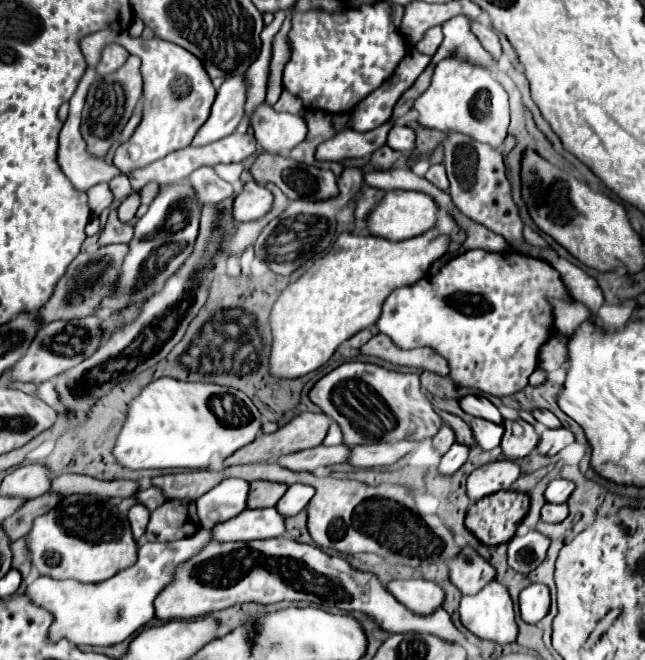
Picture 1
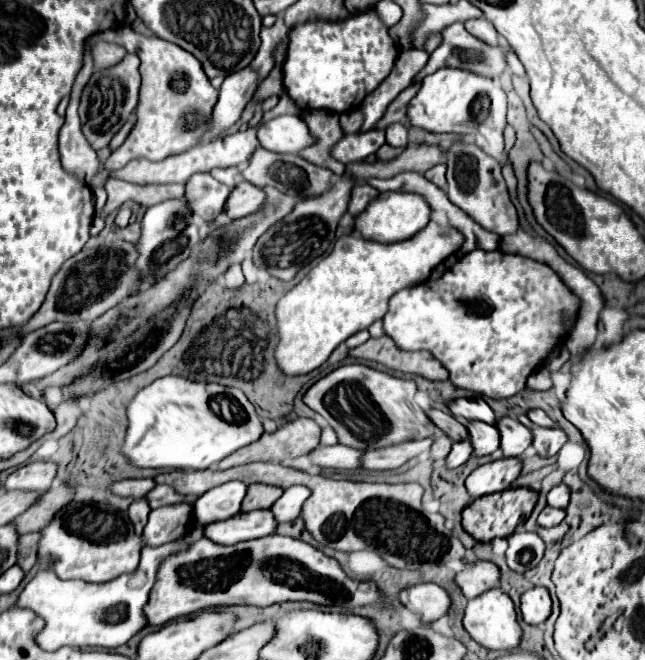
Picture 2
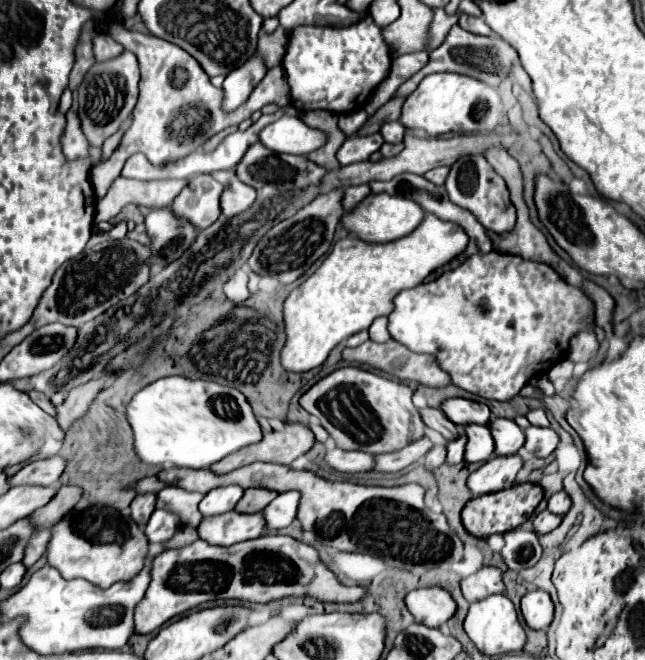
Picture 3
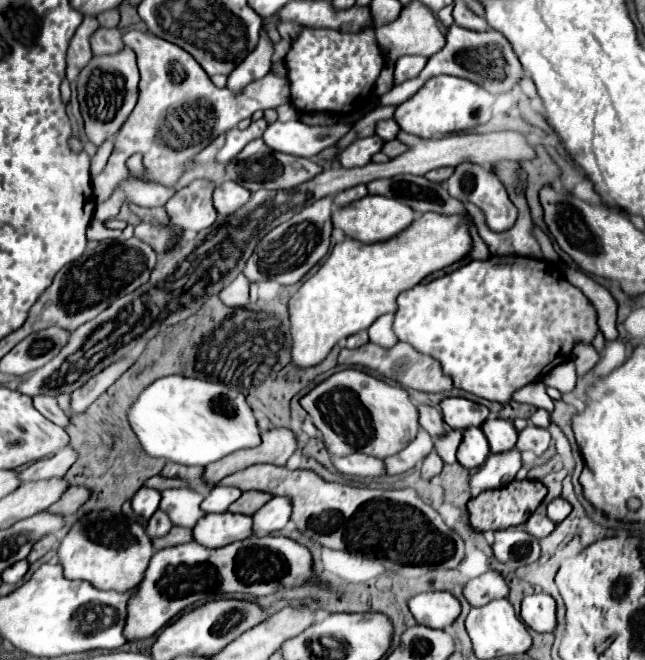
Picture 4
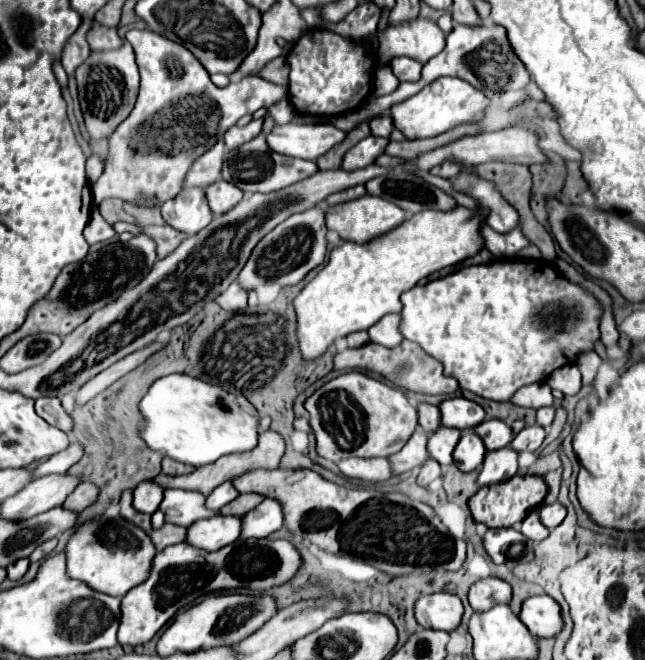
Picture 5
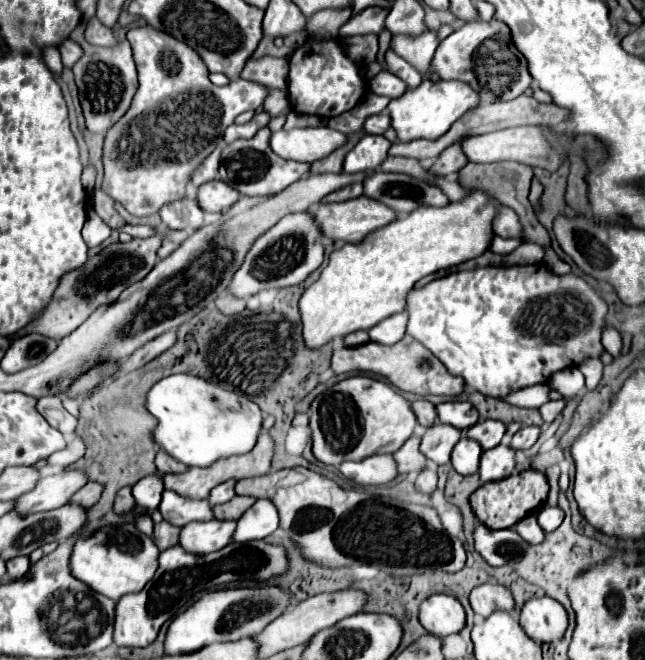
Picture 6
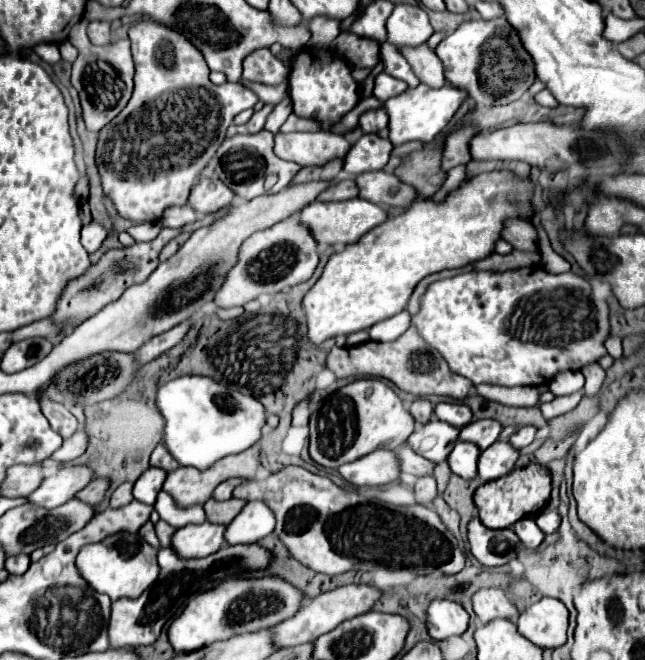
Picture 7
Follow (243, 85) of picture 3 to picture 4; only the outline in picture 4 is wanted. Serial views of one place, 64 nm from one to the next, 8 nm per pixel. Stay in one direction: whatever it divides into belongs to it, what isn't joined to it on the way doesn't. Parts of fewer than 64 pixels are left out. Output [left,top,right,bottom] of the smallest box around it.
[228,30,274,92]

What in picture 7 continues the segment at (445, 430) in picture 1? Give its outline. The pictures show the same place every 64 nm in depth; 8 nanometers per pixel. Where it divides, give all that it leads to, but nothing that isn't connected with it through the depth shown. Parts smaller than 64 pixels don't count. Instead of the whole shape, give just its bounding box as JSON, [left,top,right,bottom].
[414,476,436,504]

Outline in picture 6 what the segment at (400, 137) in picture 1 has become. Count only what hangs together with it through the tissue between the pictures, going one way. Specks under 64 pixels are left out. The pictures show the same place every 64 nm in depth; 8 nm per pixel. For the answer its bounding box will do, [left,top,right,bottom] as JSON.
[364,110,390,134]

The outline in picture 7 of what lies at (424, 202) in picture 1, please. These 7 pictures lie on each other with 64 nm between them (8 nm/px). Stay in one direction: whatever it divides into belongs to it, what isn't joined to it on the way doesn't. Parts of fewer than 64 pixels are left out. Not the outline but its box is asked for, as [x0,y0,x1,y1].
[296,198,388,244]

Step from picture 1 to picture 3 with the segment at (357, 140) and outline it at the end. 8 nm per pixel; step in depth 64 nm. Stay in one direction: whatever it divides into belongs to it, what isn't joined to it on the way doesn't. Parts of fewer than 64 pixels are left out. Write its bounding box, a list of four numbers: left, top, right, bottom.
[338,134,384,166]

